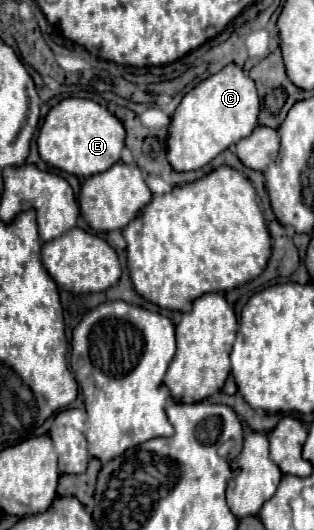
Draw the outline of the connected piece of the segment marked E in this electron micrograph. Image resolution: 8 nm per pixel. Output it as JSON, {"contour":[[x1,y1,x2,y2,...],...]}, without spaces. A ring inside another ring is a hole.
{"contour":[[65,98,49,110,39,130,37,144,41,158,49,166,77,178,89,178,97,172,105,172,105,168,111,168,121,160,125,128,107,108,99,106,97,102,85,98]]}

